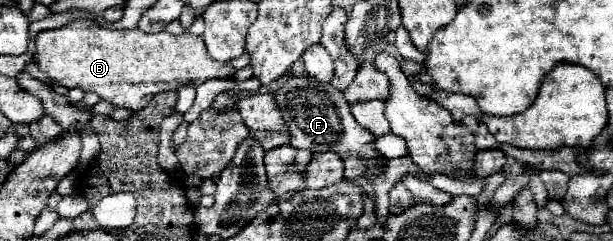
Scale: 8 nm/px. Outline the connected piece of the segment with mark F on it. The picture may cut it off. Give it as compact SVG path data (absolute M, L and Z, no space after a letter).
M289 77L281 89L275 91L275 103L283 113L285 123L291 127L291 145L299 149L313 149L323 153L327 149L339 153L345 163L345 179L377 179L385 173L385 157L375 149L375 137L363 129L349 111L349 103L339 89L331 83L315 81L313 77Z

